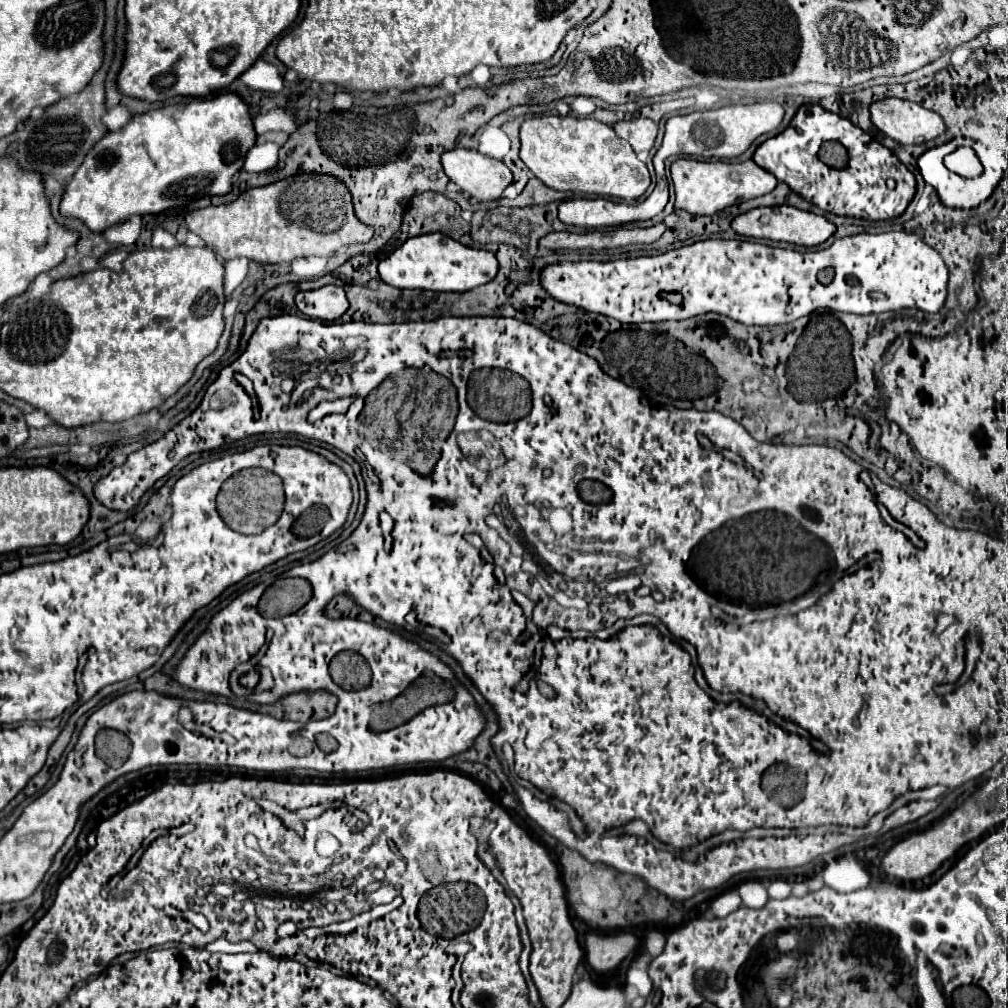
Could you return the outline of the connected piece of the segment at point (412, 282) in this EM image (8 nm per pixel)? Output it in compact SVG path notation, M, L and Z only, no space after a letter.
M431 232L423 236L409 238L403 246L399 246L393 254L379 262L381 280L395 288L419 288L433 292L467 292L481 284L487 284L495 278L499 270L499 262L493 252L469 248L461 242L441 234Z

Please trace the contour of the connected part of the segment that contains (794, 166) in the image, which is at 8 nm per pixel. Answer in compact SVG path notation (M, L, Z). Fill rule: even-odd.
M803 104L787 130L765 140L753 156L755 162L771 172L779 182L785 182L811 204L837 216L855 216L865 220L897 218L915 196L915 176L889 148L877 142L871 134L853 126L847 118L823 110L819 104ZM825 140L839 140L841 144ZM821 142L819 158L827 166L817 158L817 144Z

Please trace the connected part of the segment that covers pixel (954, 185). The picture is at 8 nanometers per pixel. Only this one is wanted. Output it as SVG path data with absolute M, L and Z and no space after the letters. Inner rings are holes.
M953 138L951 142L945 142L945 144L941 144L941 146L935 146L935 148L927 150L927 152L919 158L917 164L919 164L919 170L921 170L923 178L925 178L925 182L931 184L931 186L937 190L937 194L939 194L939 198L941 198L941 202L943 202L945 206L951 206L951 208L975 208L975 206L979 206L983 200L987 200L987 198L991 196L991 192L995 190L995 186L999 184L999 180L1001 180L1003 174L1005 174L1007 162L1005 162L1005 166L1003 166L1003 162L1001 162L1001 160L995 160L995 158L997 158L997 156L991 156L989 148L987 148L985 144L981 144L981 142L975 142L975 140L969 140L969 138ZM959 146L971 146L971 148L977 152L977 156L979 156L979 160L981 160L981 164L983 164L983 174L979 174L979 176L975 176L975 178L963 178L963 176L959 176L959 174L955 174L955 172L949 172L949 170L945 168L943 158L945 158L949 152L953 152L955 148L959 148Z

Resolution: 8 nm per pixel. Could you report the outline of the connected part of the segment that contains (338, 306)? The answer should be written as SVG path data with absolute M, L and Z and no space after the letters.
M323 286L309 292L299 292L295 296L301 314L315 320L337 320L347 312L347 298L341 286Z

